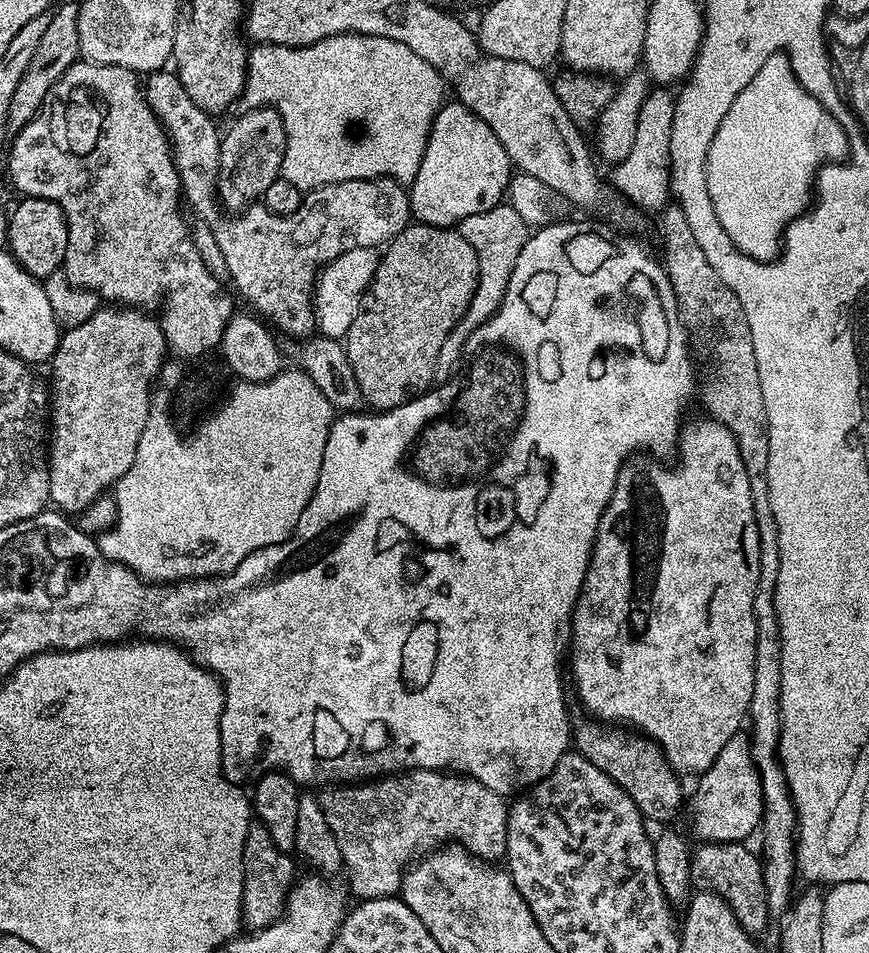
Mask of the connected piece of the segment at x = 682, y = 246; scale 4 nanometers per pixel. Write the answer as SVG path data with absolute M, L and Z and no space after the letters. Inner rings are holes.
M675 202L669 203L659 213L660 238L664 242L662 263L664 271L670 278L670 286L676 295L680 307L680 318L685 329L700 343L702 351L708 355L712 363L712 377L708 380L708 393L704 400L708 403L707 412L719 424L724 424L734 434L738 442L738 450L742 454L742 466L746 466L746 474L750 478L750 494L754 498L754 518L758 526L758 542L760 543L760 589L754 594L754 622L756 623L756 649L754 650L754 694L748 707L750 724L752 720L752 757L756 768L760 771L762 794L764 795L764 881L766 882L766 898L768 910L773 917L780 918L787 913L794 900L792 883L797 883L796 870L796 807L790 794L790 786L786 782L784 767L780 765L780 687L782 686L782 656L780 654L780 627L776 622L776 607L772 605L772 590L778 578L780 555L778 554L778 526L774 522L774 510L770 510L770 486L766 478L768 465L768 423L766 422L766 406L762 402L762 382L758 382L758 358L754 358L754 338L750 338L750 322L746 322L746 310L742 310L742 302L738 302L738 294L718 278L714 266L702 254L698 242L694 239L690 225L686 223L686 214Z

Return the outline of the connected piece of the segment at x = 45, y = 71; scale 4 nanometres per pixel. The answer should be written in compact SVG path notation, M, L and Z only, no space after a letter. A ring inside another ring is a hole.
M75 3L64 4L60 9L57 7L50 15L50 26L38 41L38 47L30 58L30 66L26 66L26 74L18 81L18 87L14 90L14 99L10 101L10 114L8 115L9 133L20 132L40 112L42 102L46 94L66 74L70 65L81 59L80 47L78 46L78 14L79 7Z

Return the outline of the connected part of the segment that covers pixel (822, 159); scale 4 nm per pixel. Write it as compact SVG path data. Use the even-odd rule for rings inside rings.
M784 52L766 58L762 70L734 98L714 134L714 142L710 142L706 190L710 190L716 220L722 222L722 230L730 234L730 242L739 252L761 262L775 260L788 225L804 215L813 199L816 173L825 164L847 157L849 133L832 116L835 115L800 85Z

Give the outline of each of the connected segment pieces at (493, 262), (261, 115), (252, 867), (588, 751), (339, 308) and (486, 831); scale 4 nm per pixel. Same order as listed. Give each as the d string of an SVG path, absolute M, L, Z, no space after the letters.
M508 202L498 203L482 214L469 216L458 225L458 231L474 246L474 252L478 257L479 280L476 283L475 292L471 296L470 306L464 311L463 318L456 324L454 330L450 330L446 341L442 342L442 347L438 350L436 362L442 368L459 365L465 342L470 334L478 326L486 323L501 305L501 298L505 296L514 263L518 260L530 235L529 225L522 220L520 214Z
M275 107L249 108L241 111L241 116L233 122L220 137L220 169L216 179L216 191L221 205L224 204L229 213L235 214L259 201L270 182L281 179L280 167L284 157L286 130L282 118L276 113Z
M253 822L248 825L246 846L242 850L242 924L245 929L265 928L280 920L288 901L288 893L298 876L295 866L292 865L292 858L289 853L274 846L274 838L270 838L270 830L266 830L264 824Z
M588 722L592 724L575 725L574 748L581 752L598 770L602 770L638 806L640 813L649 821L668 820L680 808L680 803L685 803L686 792L680 789L681 777L672 771L668 759L657 744L653 744L647 738L635 740L632 736L623 736L623 731L612 726L605 726L600 722Z
M375 247L346 250L338 258L320 269L314 289L314 307L316 309L316 326L319 335L340 340L347 337L354 318L362 307L362 297L371 289L376 279L376 268L380 265L380 256Z
M414 768L399 774L389 774L371 782L340 782L319 793L322 814L338 838L344 868L352 892L360 900L373 900L379 896L396 896L400 891L402 870L417 858L451 842L465 848L477 860L496 862L506 850L509 805L505 797L494 790L486 790L482 782L447 770Z

